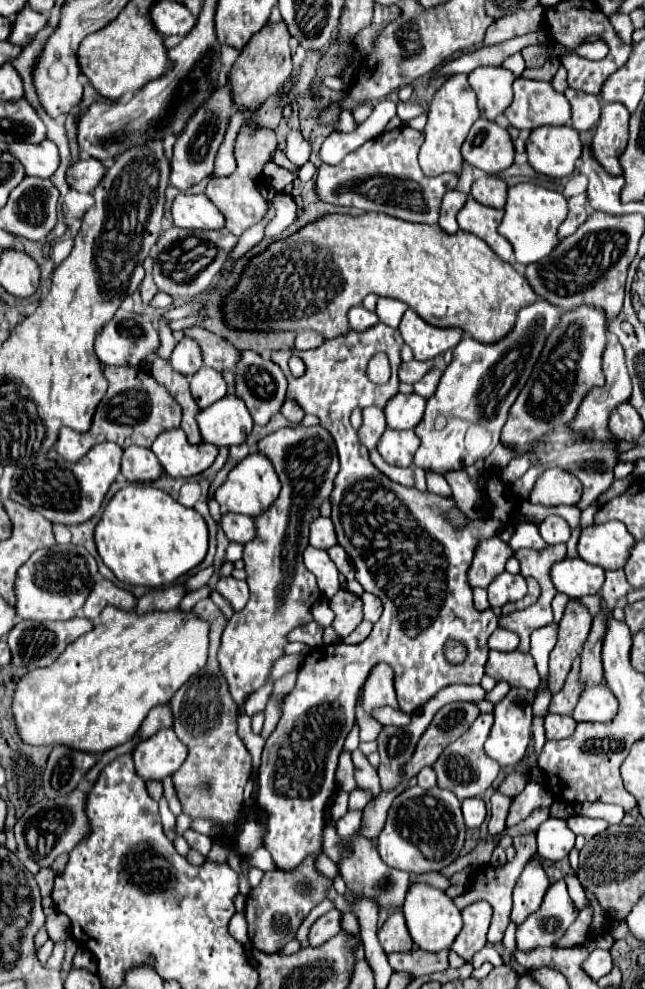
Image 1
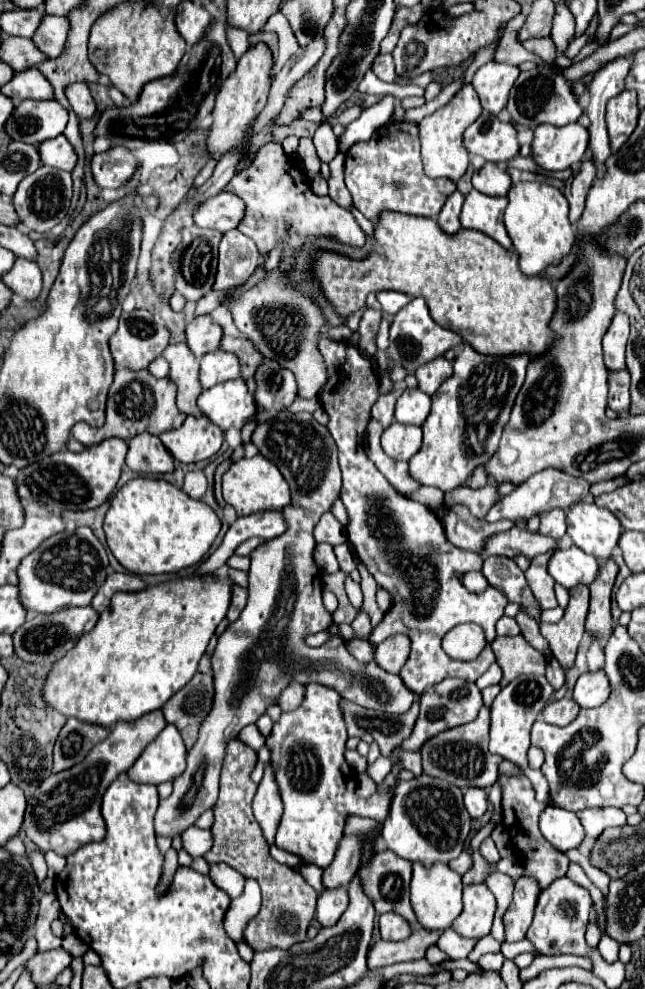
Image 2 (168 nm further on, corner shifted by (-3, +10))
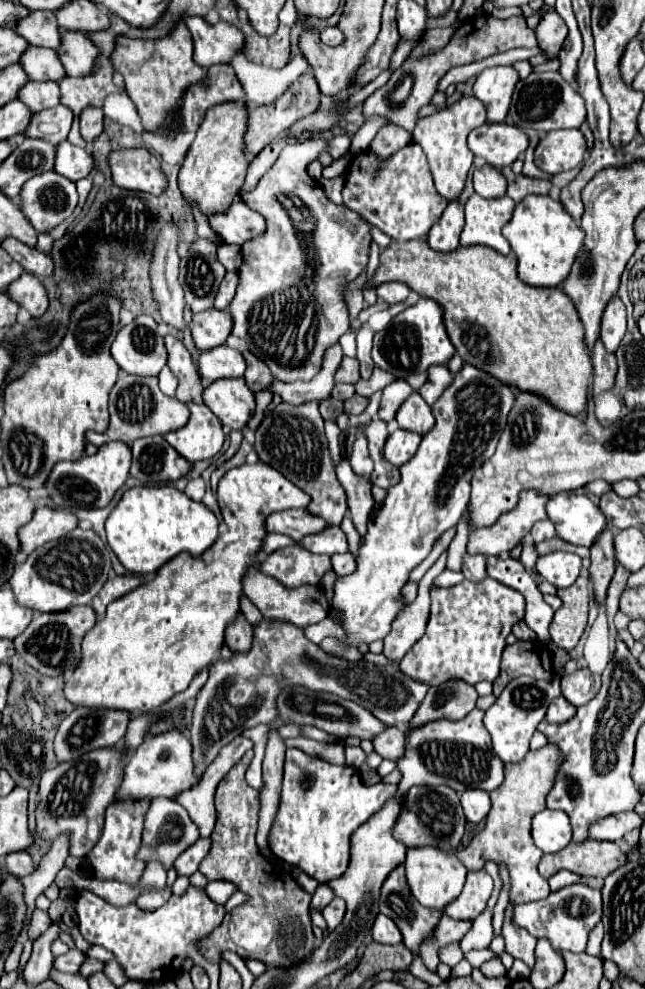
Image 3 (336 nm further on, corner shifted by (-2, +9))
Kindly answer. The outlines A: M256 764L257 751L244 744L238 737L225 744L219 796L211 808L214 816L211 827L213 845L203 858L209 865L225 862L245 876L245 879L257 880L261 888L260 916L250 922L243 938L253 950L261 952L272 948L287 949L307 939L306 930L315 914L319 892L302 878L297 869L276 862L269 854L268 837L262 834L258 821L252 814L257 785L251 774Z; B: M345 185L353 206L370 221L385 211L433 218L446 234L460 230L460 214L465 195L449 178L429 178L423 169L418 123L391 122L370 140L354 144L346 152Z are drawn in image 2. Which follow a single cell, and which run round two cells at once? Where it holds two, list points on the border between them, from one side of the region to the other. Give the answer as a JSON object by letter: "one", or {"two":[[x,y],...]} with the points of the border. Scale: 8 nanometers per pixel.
{"A":"one","B":{"two":[[457,189],[446,198],[437,215],[437,220]]}}

